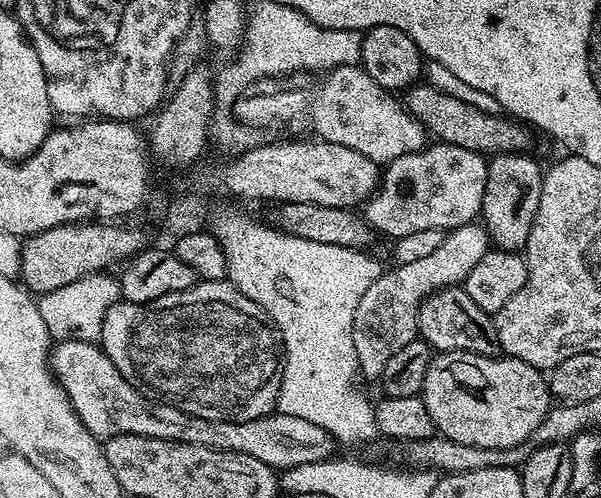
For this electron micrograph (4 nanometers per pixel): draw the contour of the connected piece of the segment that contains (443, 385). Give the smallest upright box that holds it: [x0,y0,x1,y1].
[423,351,551,451]

